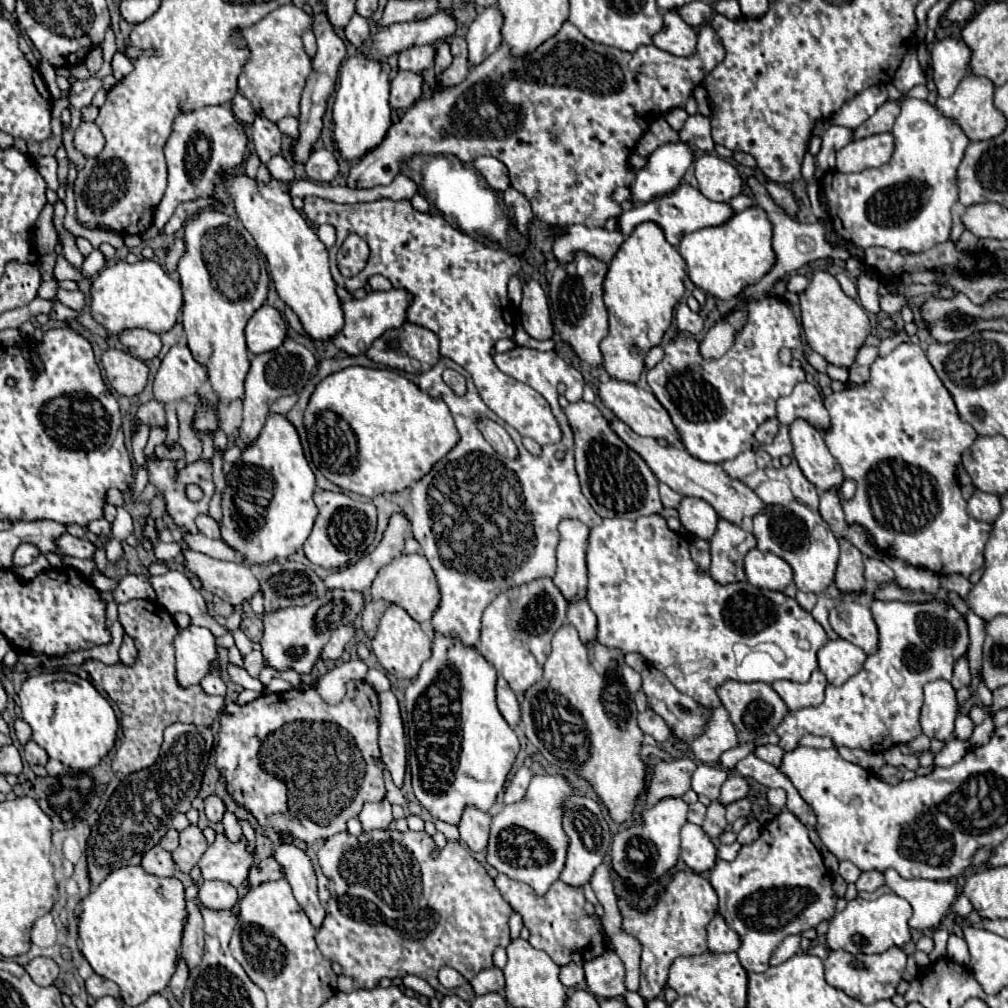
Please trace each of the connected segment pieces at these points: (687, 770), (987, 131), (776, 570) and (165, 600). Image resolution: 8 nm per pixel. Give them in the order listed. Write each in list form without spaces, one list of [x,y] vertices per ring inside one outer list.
[[[680,757],[674,761],[662,761],[654,767],[652,783],[648,787],[646,805],[654,807],[666,797],[684,797],[690,791],[690,777],[696,769],[696,761],[690,757]]]
[[[966,75],[960,85],[956,87],[954,95],[950,95],[948,99],[938,97],[936,101],[936,109],[944,115],[950,117],[954,121],[958,121],[958,125],[962,127],[962,131],[966,133],[966,137],[970,141],[986,141],[992,137],[998,137],[1004,129],[1006,129],[1006,119],[1004,115],[994,107],[992,101],[994,95],[994,83],[986,77],[976,77],[976,75]]]
[[[754,547],[746,559],[744,559],[744,571],[748,583],[762,587],[762,589],[772,589],[772,591],[784,591],[792,581],[794,581],[794,571],[782,557],[760,551]]]
[[[170,569],[168,573],[164,573],[160,577],[150,577],[150,583],[152,583],[154,591],[158,593],[158,603],[170,615],[174,615],[178,611],[184,611],[192,617],[194,625],[208,627],[216,637],[220,637],[227,632],[226,628],[218,625],[206,613],[206,605],[204,605],[204,599],[200,595],[200,591],[194,589],[190,579],[184,573],[180,573],[178,569]]]

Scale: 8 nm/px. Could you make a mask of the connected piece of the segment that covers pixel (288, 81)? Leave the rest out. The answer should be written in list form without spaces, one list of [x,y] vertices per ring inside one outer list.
[[[290,3],[278,7],[250,29],[242,29],[242,37],[246,39],[250,57],[242,67],[238,79],[238,93],[242,93],[250,101],[250,105],[258,115],[270,119],[272,123],[276,123],[286,115],[298,117],[300,93],[312,69],[312,63],[302,43],[302,31],[310,27],[312,17],[304,9]]]

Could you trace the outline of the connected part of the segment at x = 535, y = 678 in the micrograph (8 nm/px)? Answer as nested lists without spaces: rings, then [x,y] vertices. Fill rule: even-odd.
[[[538,579],[536,583],[518,585],[500,593],[486,607],[482,615],[482,635],[478,649],[508,681],[510,689],[520,693],[542,679],[542,665],[550,654],[552,635],[564,625],[564,621],[566,599],[552,579]],[[522,637],[529,637],[529,647]]]

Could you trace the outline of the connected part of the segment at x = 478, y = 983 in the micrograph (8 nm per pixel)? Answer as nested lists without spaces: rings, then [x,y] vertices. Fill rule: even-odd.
[[[490,967],[490,969],[484,969],[480,971],[472,981],[470,985],[474,987],[474,993],[476,995],[486,995],[486,993],[500,993],[504,989],[504,975],[500,969],[496,967]]]

